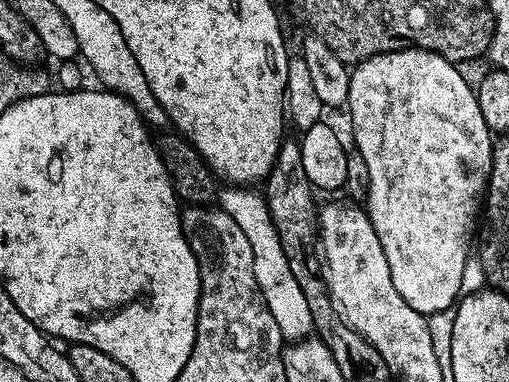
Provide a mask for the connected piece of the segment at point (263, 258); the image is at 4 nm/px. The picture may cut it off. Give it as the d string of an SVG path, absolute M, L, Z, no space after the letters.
M240 184L225 185L218 194L219 209L225 210L230 220L242 228L246 240L250 240L250 252L254 254L254 276L268 310L278 322L281 336L285 340L303 340L313 333L310 307L306 304L302 288L298 288L298 280L294 280L294 272L290 272L290 264L286 264L286 252L282 252L282 244L278 240L274 220L270 220L270 210L264 203L264 195L257 191L255 194L252 190L255 189Z

